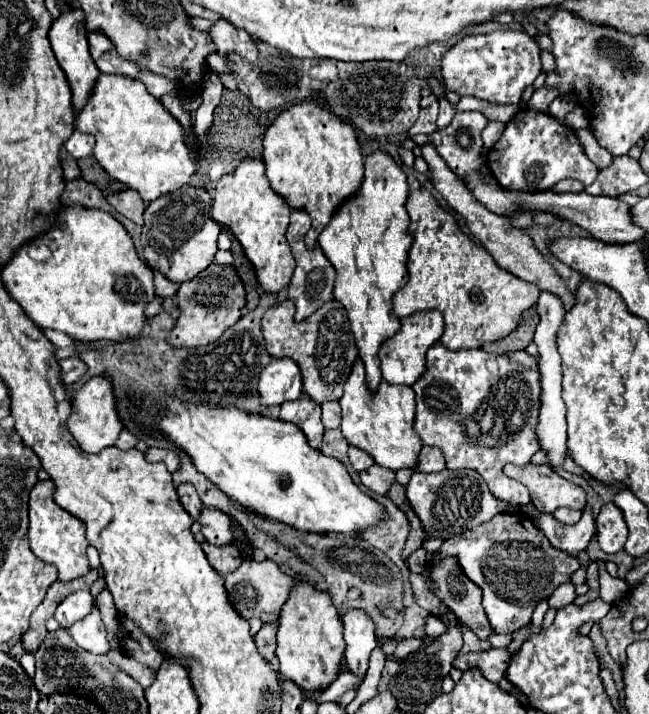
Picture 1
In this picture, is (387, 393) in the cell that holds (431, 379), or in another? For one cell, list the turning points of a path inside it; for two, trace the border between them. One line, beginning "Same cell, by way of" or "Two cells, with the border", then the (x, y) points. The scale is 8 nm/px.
Two cells, with the border (412, 387), (415, 392), (416, 401), (415, 420), (413, 429), (414, 432), (420, 437), (421, 443), (423, 445)

